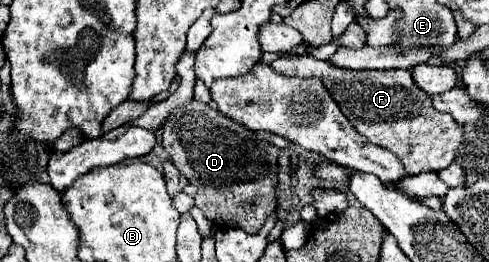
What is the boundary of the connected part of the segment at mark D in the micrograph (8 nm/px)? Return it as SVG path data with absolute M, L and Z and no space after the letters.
M192 99L188 105L174 109L162 123L162 147L168 151L170 161L176 169L198 187L194 197L196 207L208 217L216 227L240 227L246 233L256 233L264 219L268 219L278 207L278 153L280 149L268 141L258 141L254 131L244 125L220 115L220 111L210 109L206 103Z

